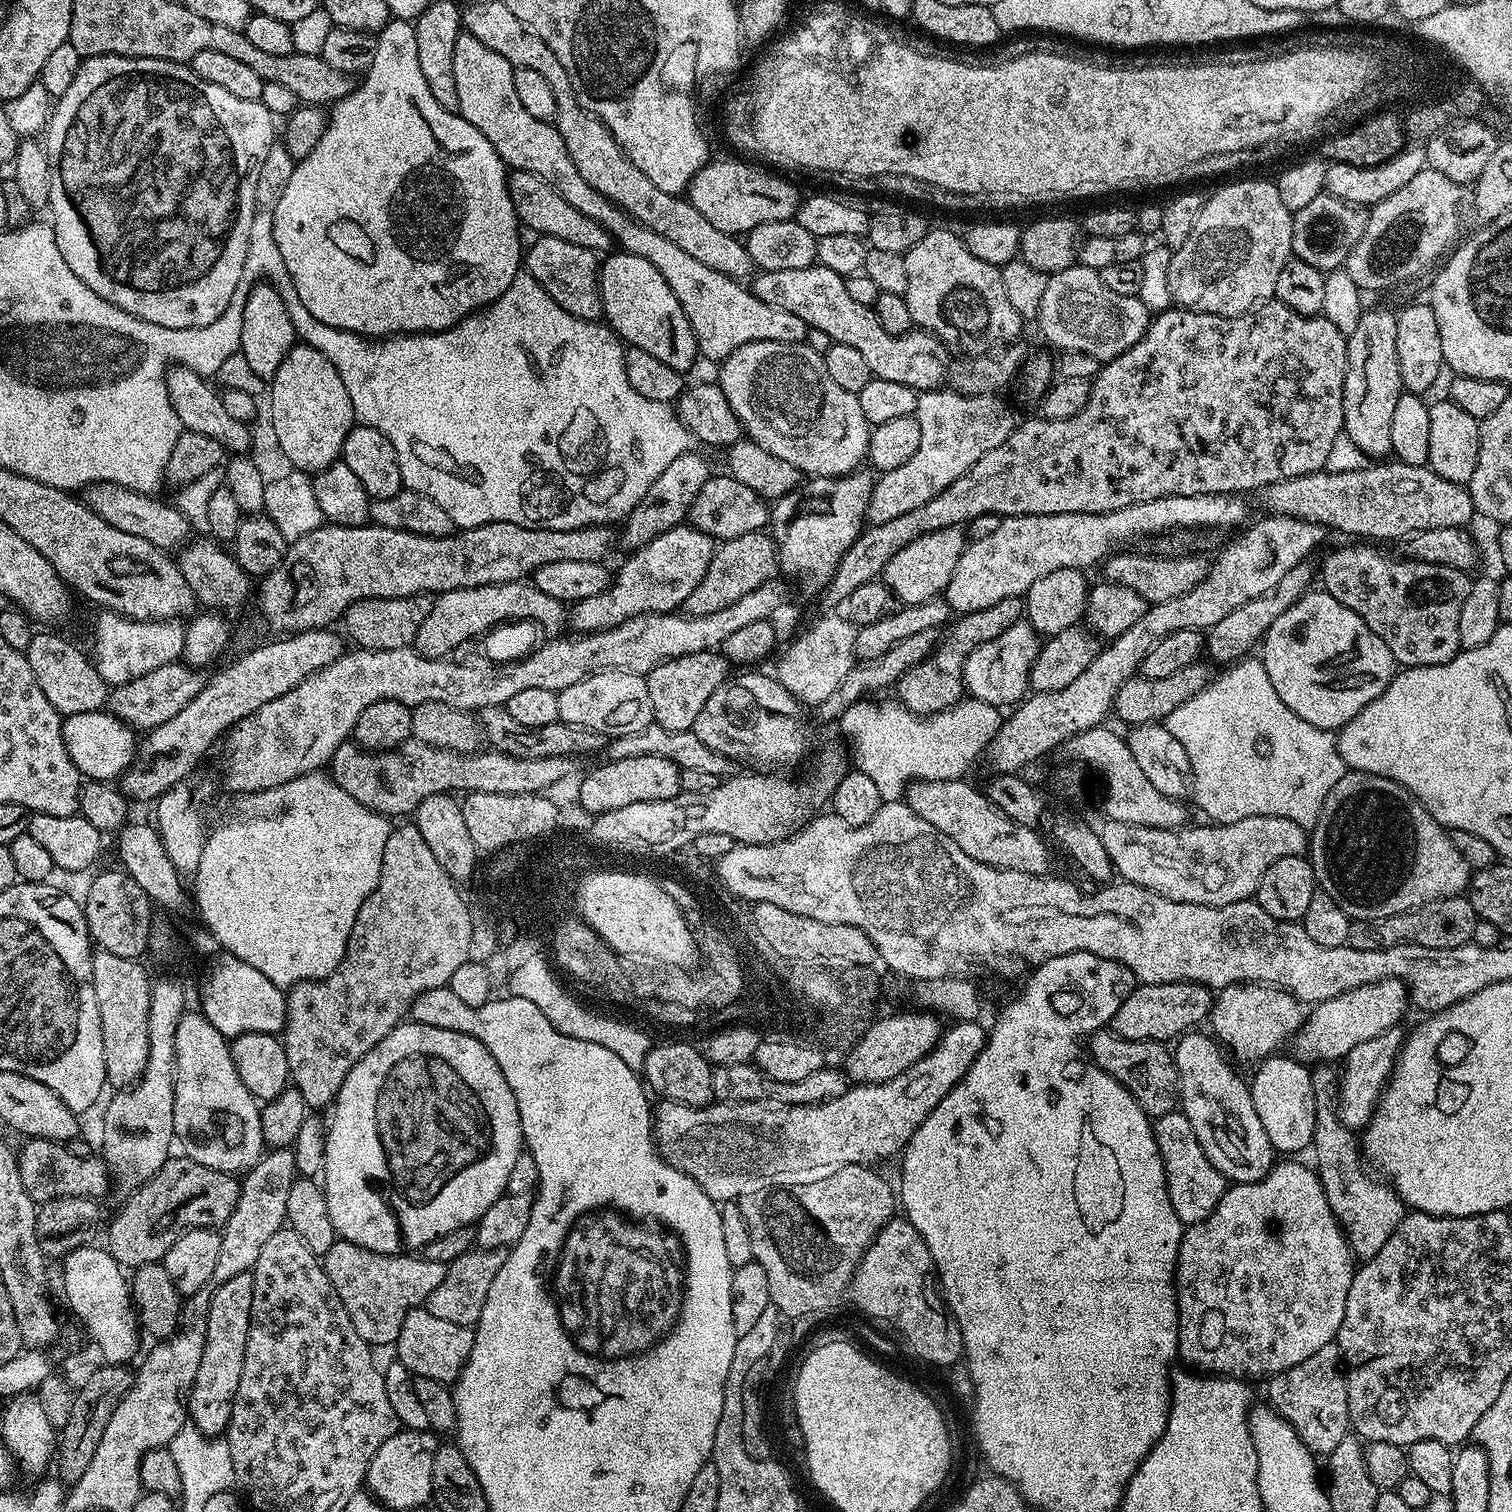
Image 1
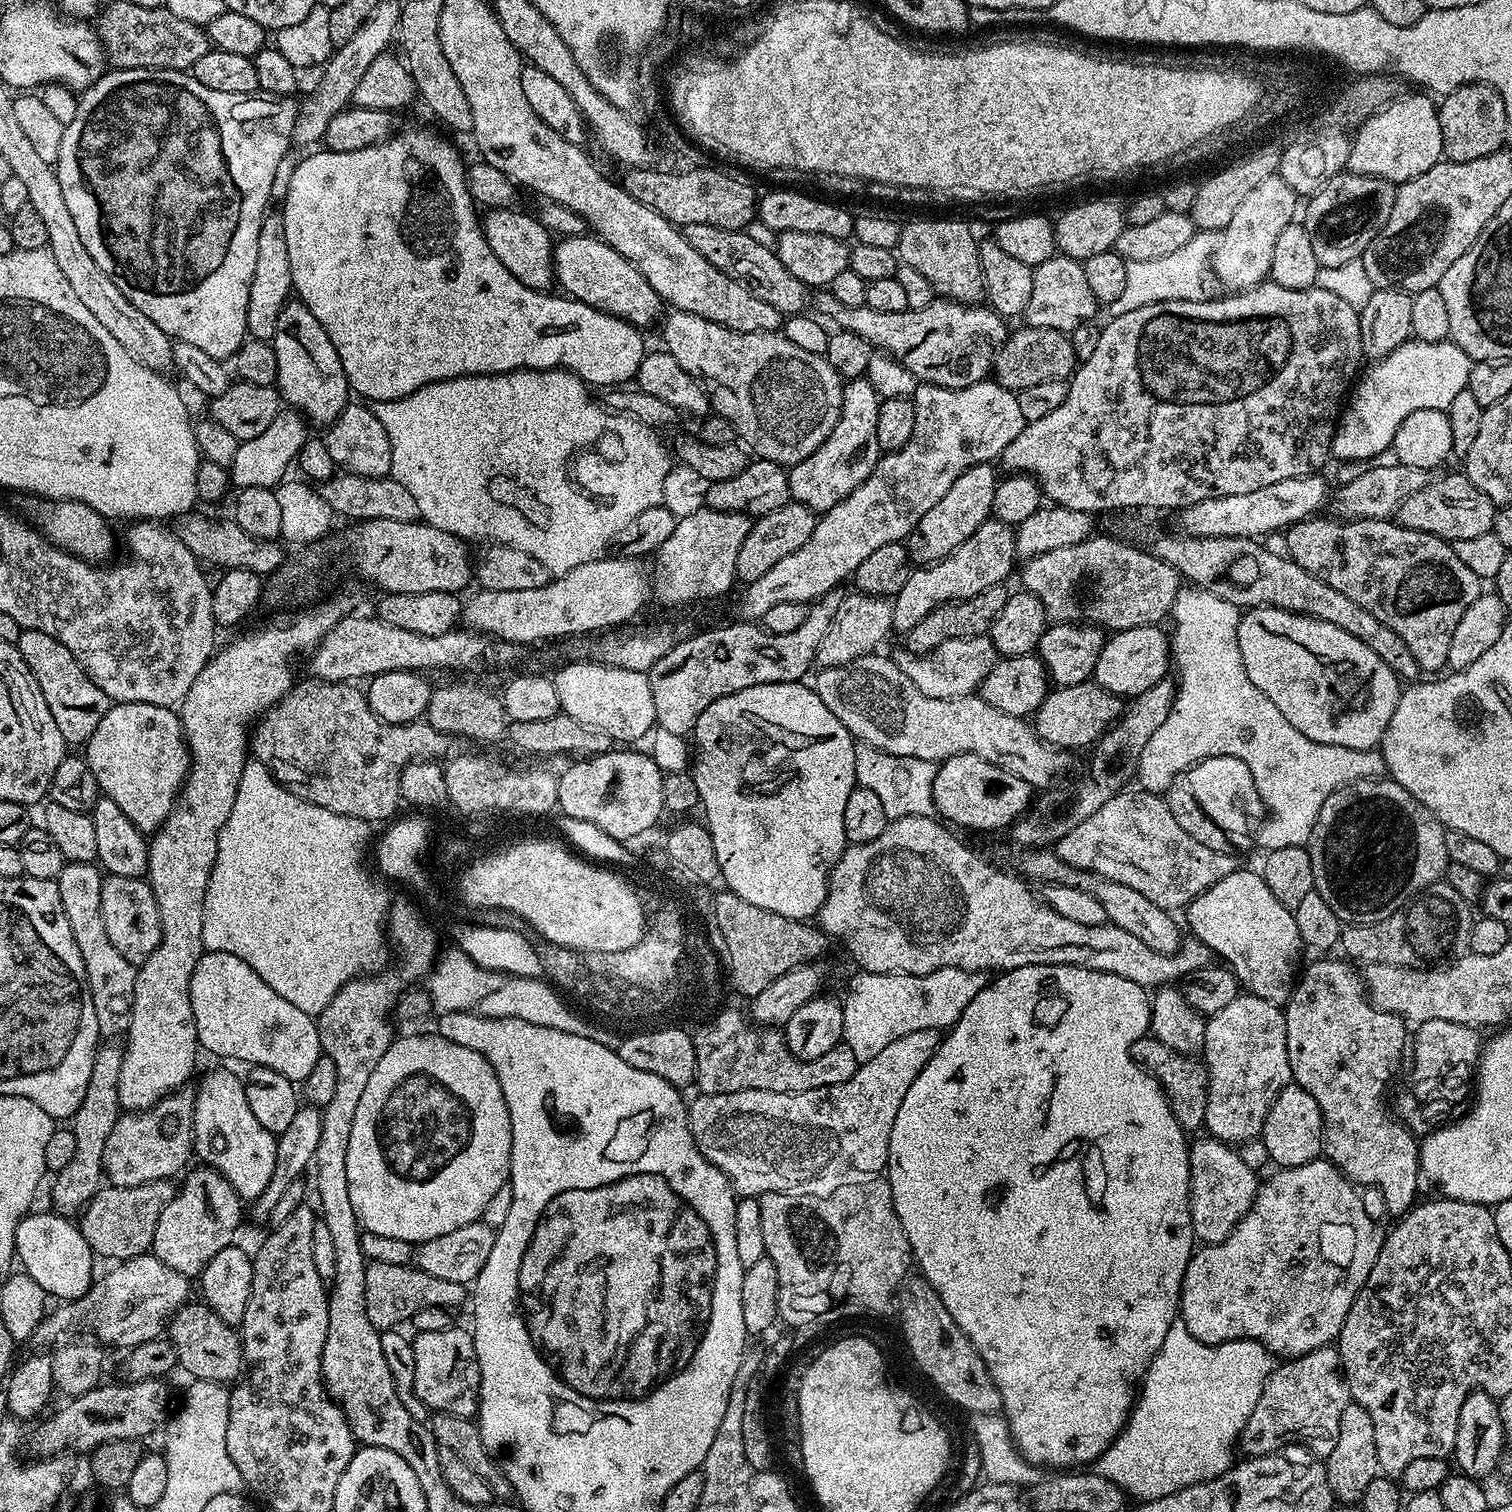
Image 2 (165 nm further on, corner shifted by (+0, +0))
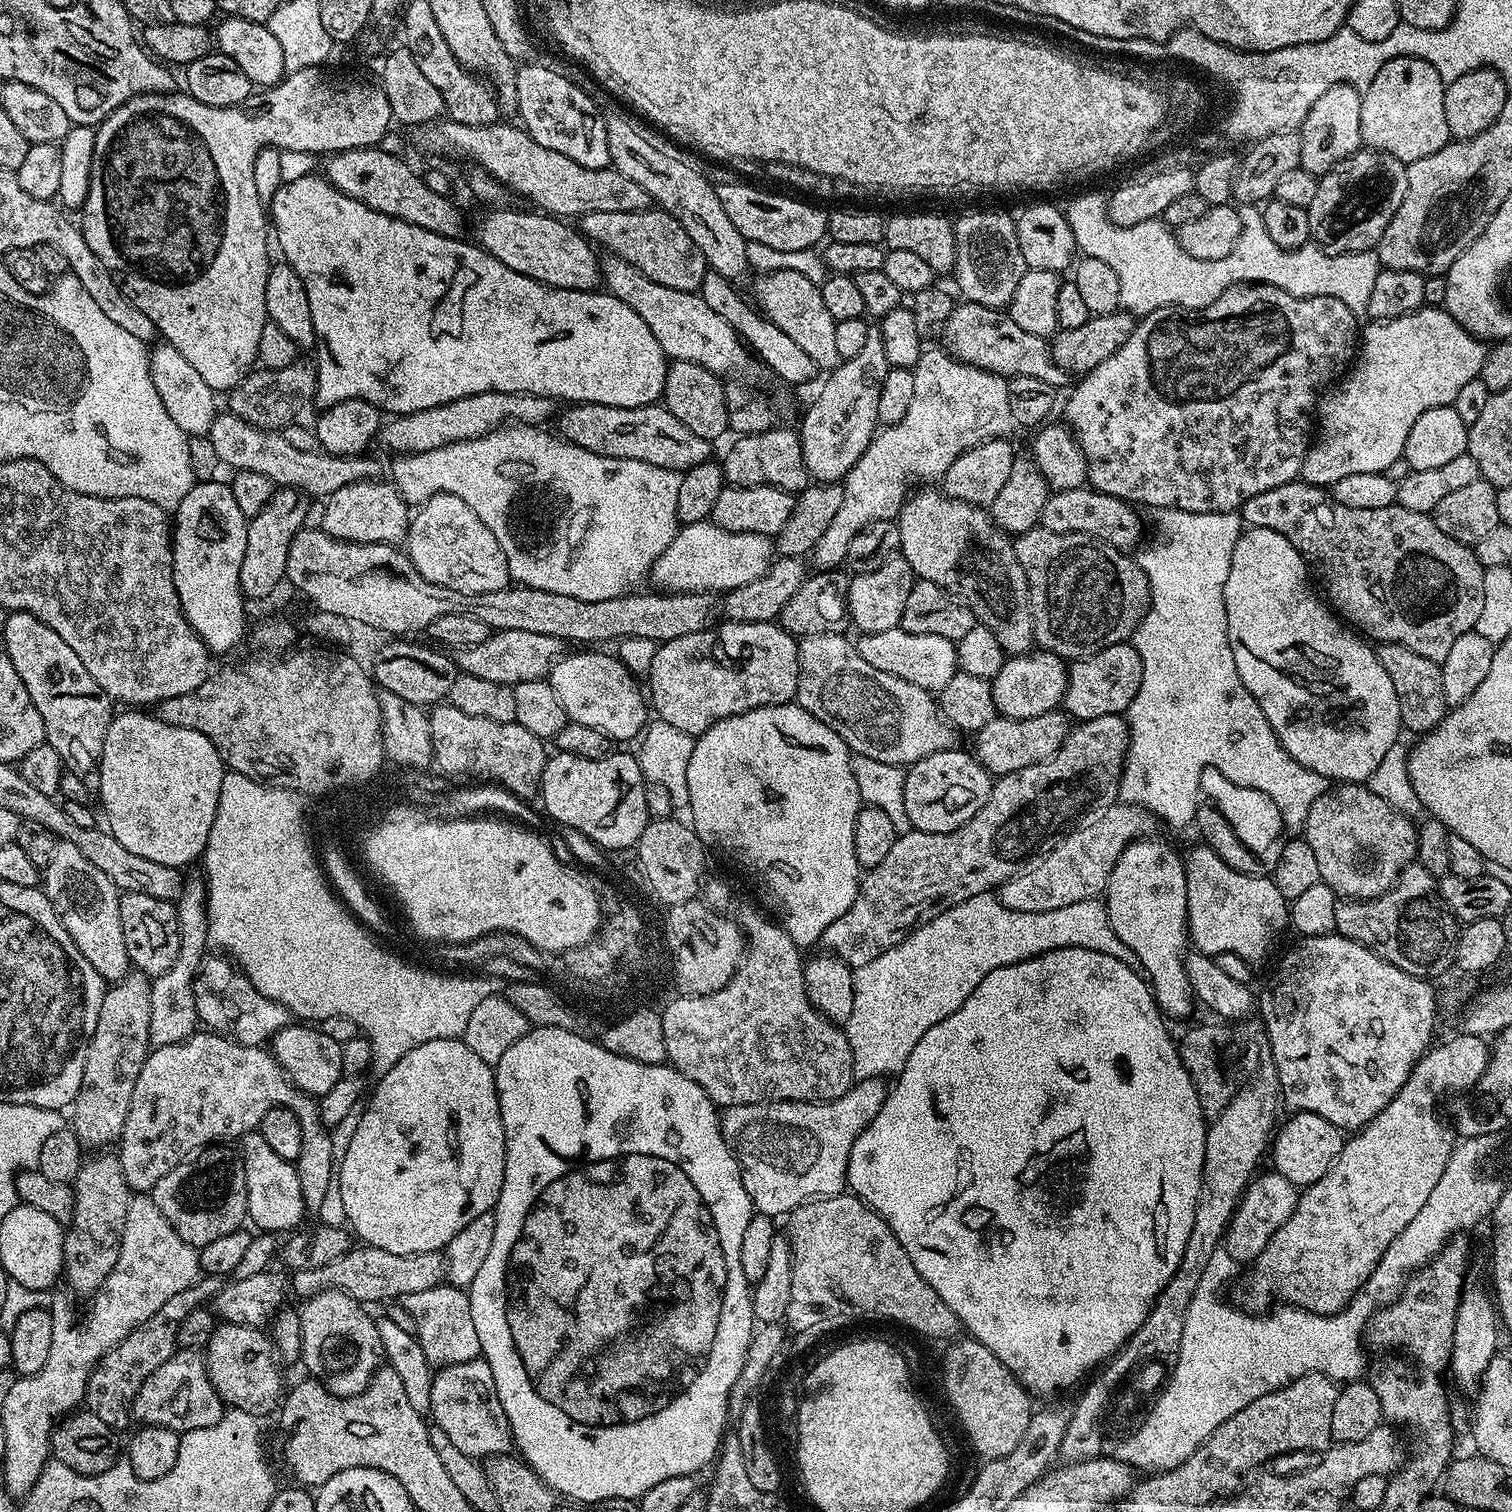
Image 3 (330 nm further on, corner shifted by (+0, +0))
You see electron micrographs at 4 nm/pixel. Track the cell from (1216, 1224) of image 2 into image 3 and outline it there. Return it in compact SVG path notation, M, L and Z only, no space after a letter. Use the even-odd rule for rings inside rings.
M1274 1170L1257 1175L1245 1188L1243 1196L1236 1205L1236 1212L1228 1221L1228 1231L1224 1233L1222 1246L1237 1262L1251 1262L1266 1250L1272 1235L1292 1217L1298 1199L1297 1185L1290 1183L1282 1174Z

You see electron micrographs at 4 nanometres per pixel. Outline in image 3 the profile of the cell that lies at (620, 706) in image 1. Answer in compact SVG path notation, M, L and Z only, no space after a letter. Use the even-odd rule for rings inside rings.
M592 650L580 651L584 652L576 652L573 656L571 654L561 656L552 665L552 670L546 677L548 683L552 685L554 694L558 694L558 702L562 702L562 710L566 710L571 723L594 726L594 730L602 730L614 742L634 738L636 740L644 732L650 720L650 708L646 703L646 696L641 685L640 688L636 685L639 684L637 677L633 676L615 655L607 656L604 652L588 652Z

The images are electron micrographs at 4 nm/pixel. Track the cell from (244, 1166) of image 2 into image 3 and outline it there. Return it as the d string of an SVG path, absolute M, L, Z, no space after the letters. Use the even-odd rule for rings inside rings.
M258 1130L244 1133L238 1144L238 1151L240 1159L244 1161L246 1174L247 1219L253 1220L257 1224L255 1227L262 1232L288 1234L299 1229L300 1219L305 1219L306 1213L302 1186L298 1186L300 1174L297 1165L291 1160L281 1158L274 1150L270 1150L266 1138L262 1138Z

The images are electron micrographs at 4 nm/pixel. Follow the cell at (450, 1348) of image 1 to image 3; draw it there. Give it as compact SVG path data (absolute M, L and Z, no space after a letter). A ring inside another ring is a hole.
M482 1358L435 1369L430 1386L430 1420L467 1456L487 1458L513 1451L510 1422L506 1418L506 1410L502 1410L502 1402L494 1386L494 1374Z

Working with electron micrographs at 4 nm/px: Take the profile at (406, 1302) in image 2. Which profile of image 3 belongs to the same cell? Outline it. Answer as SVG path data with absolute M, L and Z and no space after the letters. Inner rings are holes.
M441 1282L430 1290L418 1290L418 1294L406 1294L398 1303L410 1310L414 1322L418 1322L418 1334L422 1350L433 1366L457 1364L475 1360L481 1355L478 1330L474 1326L474 1314L470 1314L470 1298L463 1288Z

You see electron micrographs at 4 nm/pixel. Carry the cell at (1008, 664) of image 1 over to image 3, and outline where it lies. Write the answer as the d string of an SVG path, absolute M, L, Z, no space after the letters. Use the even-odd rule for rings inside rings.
M898 627L881 632L865 632L859 639L862 658L866 658L874 670L886 670L886 674L906 678L906 682L914 682L914 686L922 686L933 694L939 693L958 671L956 644L938 634L910 634Z

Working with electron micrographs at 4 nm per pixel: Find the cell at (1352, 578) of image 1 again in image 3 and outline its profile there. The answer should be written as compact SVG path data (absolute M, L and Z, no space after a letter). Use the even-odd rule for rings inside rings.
M1293 482L1282 486L1274 486L1274 490L1262 490L1262 494L1254 494L1254 498L1250 498L1244 504L1242 520L1245 525L1253 528L1269 528L1285 536L1298 550L1298 554L1304 559L1304 563L1308 565L1315 583L1319 585L1322 592L1322 587L1324 587L1325 593L1323 592L1323 595L1336 615L1351 625L1357 633L1367 637L1369 641L1379 642L1380 644L1401 644L1410 650L1414 650L1414 654L1422 654L1422 658L1430 658L1430 662L1441 665L1446 658L1446 654L1450 654L1451 648L1454 647L1454 641L1462 634L1473 631L1478 618L1482 614L1482 606L1484 605L1484 567L1480 565L1475 551L1469 545L1450 538L1450 534L1442 534L1442 530L1438 530L1438 526L1432 521L1431 515L1427 512L1406 510L1397 503L1390 505L1389 508L1379 508L1378 510L1350 510L1350 506L1342 506L1337 500L1333 500L1323 487L1303 482Z

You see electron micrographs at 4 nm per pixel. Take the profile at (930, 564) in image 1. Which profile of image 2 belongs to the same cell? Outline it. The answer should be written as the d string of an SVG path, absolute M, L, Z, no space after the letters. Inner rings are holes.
M991 463L979 464L958 474L958 482L954 482L954 486L950 486L950 490L942 494L941 500L935 506L930 506L926 514L922 514L918 526L914 526L906 541L908 558L913 565L933 564L946 558L951 552L958 550L958 546L962 546L962 542L966 542L966 538L970 538L970 534L978 530L978 526L988 521L992 516L998 479L998 473L992 467Z

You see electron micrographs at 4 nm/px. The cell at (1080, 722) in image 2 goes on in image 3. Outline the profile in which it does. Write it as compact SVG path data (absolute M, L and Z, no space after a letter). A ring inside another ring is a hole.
M1063 710L1038 714L1038 718L1021 720L1011 720L1008 716L997 714L993 720L986 722L986 726L982 726L980 731L975 733L974 755L976 761L989 774L999 778L1053 756L1064 745L1064 739L1067 738L1069 731L1070 717Z

